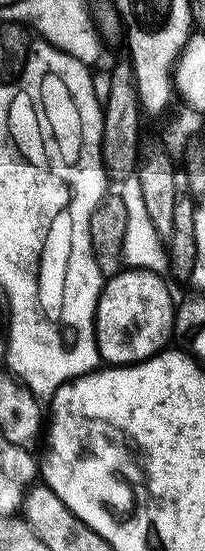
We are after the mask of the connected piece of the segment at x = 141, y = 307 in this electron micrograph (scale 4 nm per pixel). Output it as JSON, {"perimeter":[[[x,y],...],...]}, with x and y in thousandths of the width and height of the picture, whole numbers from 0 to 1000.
{"perimeter":[[[620,485],[502,514],[498,530],[478,537],[478,561],[459,566],[459,612],[478,623],[483,648],[522,662],[678,661],[688,653],[761,646],[815,630],[849,599],[859,544],[854,539],[829,539],[800,510],[810,508],[761,494]]]}

